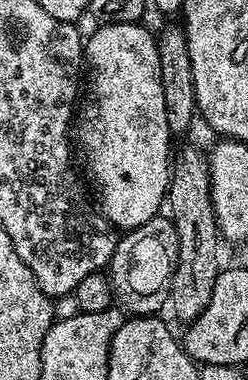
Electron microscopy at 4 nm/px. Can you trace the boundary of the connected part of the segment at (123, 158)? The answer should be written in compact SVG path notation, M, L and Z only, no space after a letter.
M107 22L101 25L98 25L98 30L94 32L93 35L86 37L83 42L83 62L87 70L87 78L89 74L89 99L85 102L85 107L80 107L79 113L75 118L75 142L81 145L81 150L85 153L85 158L89 161L89 174L93 177L93 182L97 185L97 194L101 197L101 202L99 201L99 209L102 214L105 215L105 219L111 223L114 228L121 232L128 232L130 230L134 230L135 228L139 228L139 224L147 224L147 220L151 220L152 218L158 217L162 213L163 203L166 201L167 195L169 193L169 175L171 173L171 150L169 154L169 141L171 141L171 135L169 133L169 129L167 128L167 112L163 108L163 84L159 80L159 52L157 51L157 39L154 37L152 33L148 34L147 31L144 30L144 25L138 24L136 22Z

